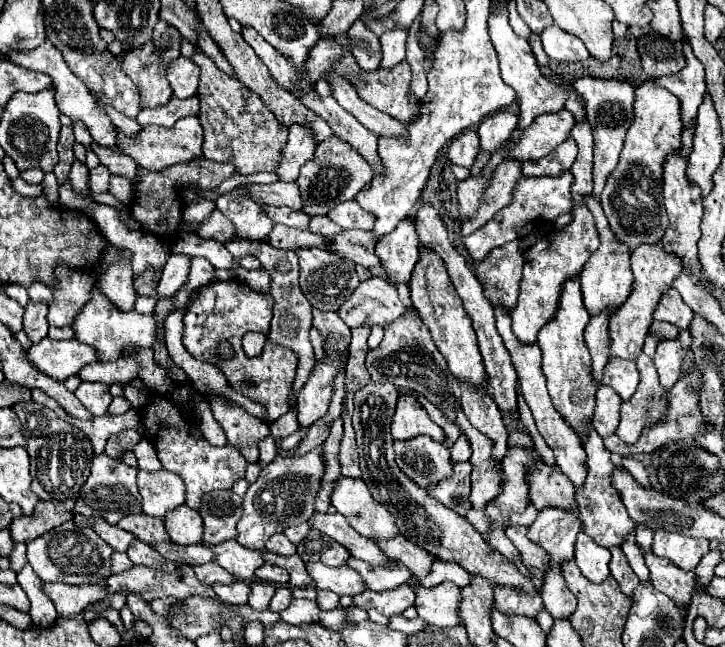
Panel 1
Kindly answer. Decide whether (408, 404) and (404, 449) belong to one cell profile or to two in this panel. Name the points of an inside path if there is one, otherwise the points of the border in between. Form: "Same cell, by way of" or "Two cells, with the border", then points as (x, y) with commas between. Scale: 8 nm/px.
Two cells, with the border (394, 441), (410, 440), (415, 439), (415, 436), (427, 435), (430, 436), (433, 440), (443, 443)

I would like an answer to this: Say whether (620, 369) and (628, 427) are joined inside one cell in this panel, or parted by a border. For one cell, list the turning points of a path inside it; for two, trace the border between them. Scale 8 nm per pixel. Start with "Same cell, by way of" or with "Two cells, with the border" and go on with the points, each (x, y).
Two cells, with the border (622, 401), (629, 400), (637, 391), (640, 374), (636, 361)

